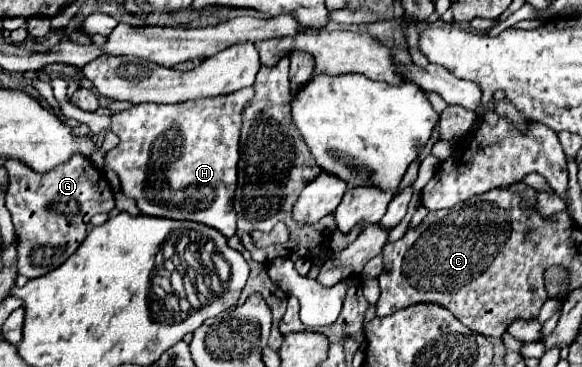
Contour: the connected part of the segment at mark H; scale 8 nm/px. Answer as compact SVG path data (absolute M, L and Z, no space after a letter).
M42 75L47 82L49 82L53 88L55 99L60 104L61 114L66 118L73 118L80 121L87 126L90 126L90 130L97 138L102 131L112 130L118 138L120 138L120 144L116 148L112 148L110 152L106 152L106 168L114 170L120 178L120 184L122 184L122 192L128 196L128 198L134 198L136 200L136 206L140 208L142 214L148 214L148 216L162 216L162 218L178 218L178 220L194 220L194 222L202 222L206 226L212 226L216 230L220 230L226 238L230 238L234 232L236 232L236 212L234 212L234 192L236 192L236 164L238 164L238 138L240 138L240 126L242 126L242 110L244 106L248 104L248 100L254 96L254 90L252 88L244 88L244 90L238 90L236 94L228 94L228 96L220 96L220 98L196 98L196 100L188 100L188 102L176 102L176 104L136 104L132 106L130 110L124 110L124 112L118 112L118 114L104 114L104 112L86 112L78 108L76 105L70 102L67 97L68 83L65 79L58 77L51 79L48 75Z

